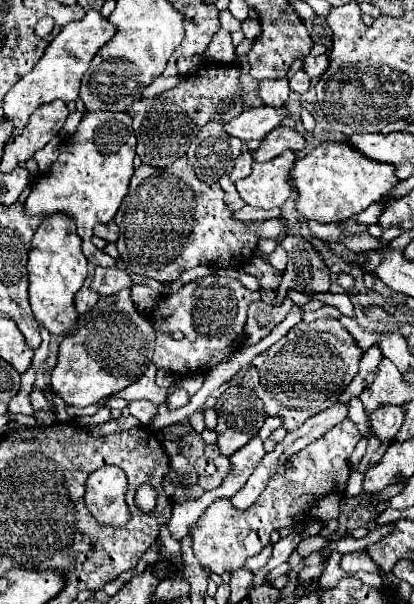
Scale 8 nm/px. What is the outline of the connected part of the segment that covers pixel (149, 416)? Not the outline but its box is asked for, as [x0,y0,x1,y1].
[128,401,158,425]

